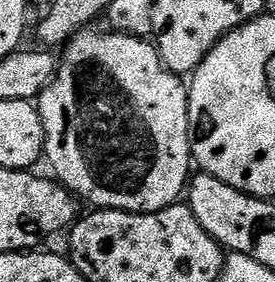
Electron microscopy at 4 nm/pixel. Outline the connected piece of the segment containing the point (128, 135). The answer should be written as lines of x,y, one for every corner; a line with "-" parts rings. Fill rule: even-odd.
87,27
74,34
66,42
60,53
60,64
57,73
50,81
50,86
36,98
38,114
44,127
46,148
44,150
45,164
50,164
49,172
71,193
77,195
83,202
91,201
91,206
98,209
123,209
125,213
155,213
167,209
183,196
188,182
191,180
192,154
190,152
190,94
183,78
162,62
157,48
149,40
133,37
131,33
93,33
93,28

